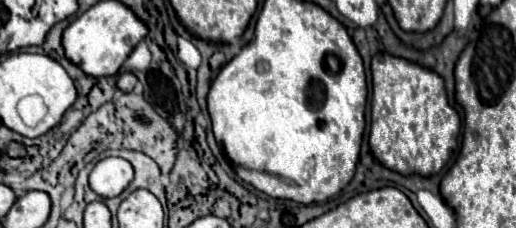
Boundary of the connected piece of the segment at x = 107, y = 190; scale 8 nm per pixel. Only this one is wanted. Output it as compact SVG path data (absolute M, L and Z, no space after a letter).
M104 158L90 172L90 188L100 198L114 198L126 190L134 178L134 168L124 158Z

